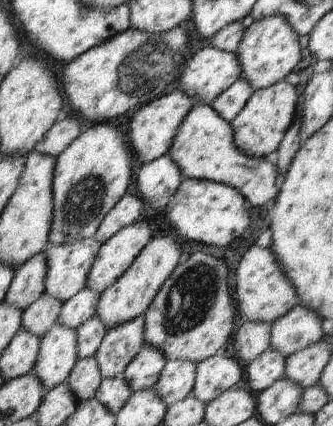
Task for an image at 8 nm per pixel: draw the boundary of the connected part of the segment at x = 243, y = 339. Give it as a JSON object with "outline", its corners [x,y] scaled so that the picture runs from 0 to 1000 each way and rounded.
{"outline":[[[736,754],[712,777],[700,796],[700,815],[709,824],[709,843],[733,857],[754,852],[772,836],[796,829],[811,815],[814,761],[796,756]]]}

